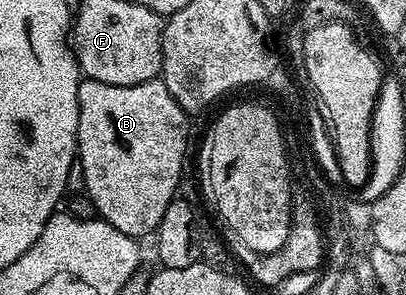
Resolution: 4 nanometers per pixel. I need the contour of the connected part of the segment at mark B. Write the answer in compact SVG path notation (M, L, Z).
M84 78L79 85L79 128L77 160L85 175L85 195L91 198L98 218L132 237L150 236L158 228L165 209L176 198L179 178L183 175L183 158L187 155L188 112L169 93L162 78L141 85L105 85Z

